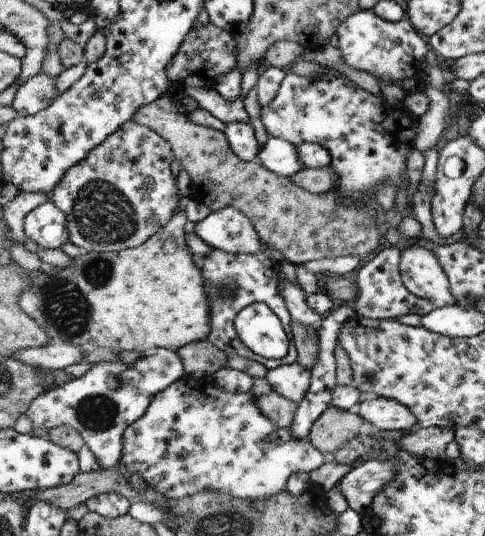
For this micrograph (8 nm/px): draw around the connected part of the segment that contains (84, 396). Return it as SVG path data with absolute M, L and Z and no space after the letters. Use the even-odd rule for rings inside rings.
M163 347L145 354L130 366L121 361L101 361L81 377L45 390L34 398L25 413L35 427L50 430L67 425L78 430L99 464L103 468L112 468L117 466L122 455L125 428L146 413L155 394L185 375L177 352Z

